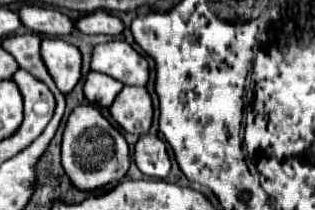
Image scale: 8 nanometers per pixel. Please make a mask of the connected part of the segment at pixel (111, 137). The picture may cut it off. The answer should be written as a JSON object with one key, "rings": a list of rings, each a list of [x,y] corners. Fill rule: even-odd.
{"rings":[[[77,106],[65,124],[61,140],[61,166],[77,190],[97,190],[119,182],[129,170],[129,146],[123,134],[113,128],[93,106]]]}

